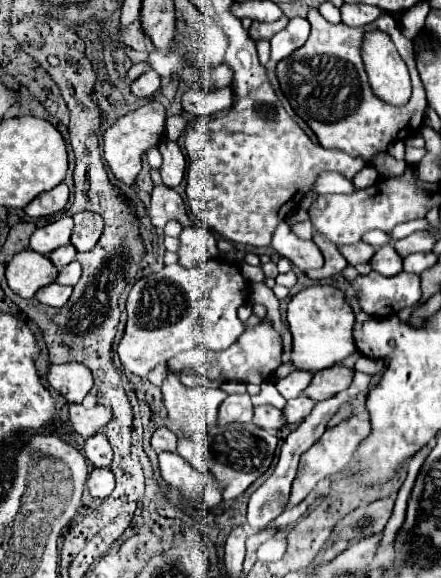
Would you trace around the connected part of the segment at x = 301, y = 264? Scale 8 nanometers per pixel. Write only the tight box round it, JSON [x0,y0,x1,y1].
[271,222,323,272]

